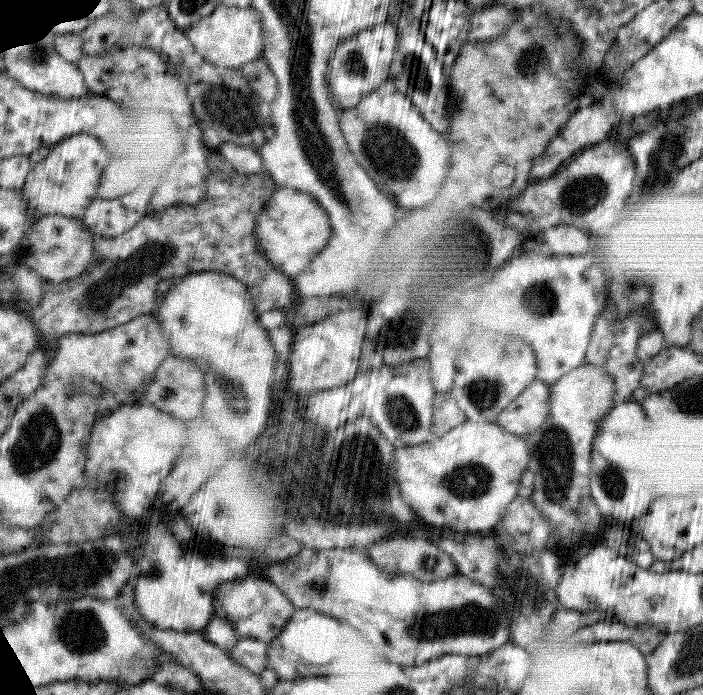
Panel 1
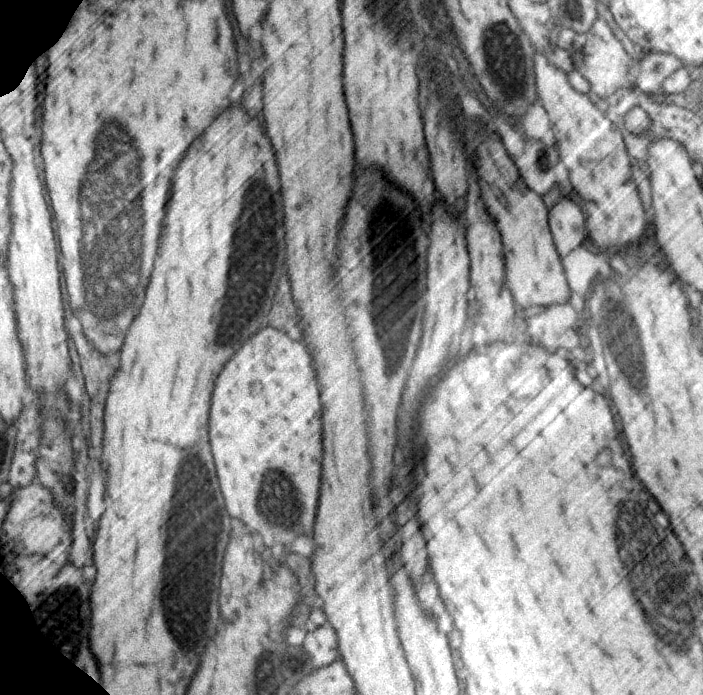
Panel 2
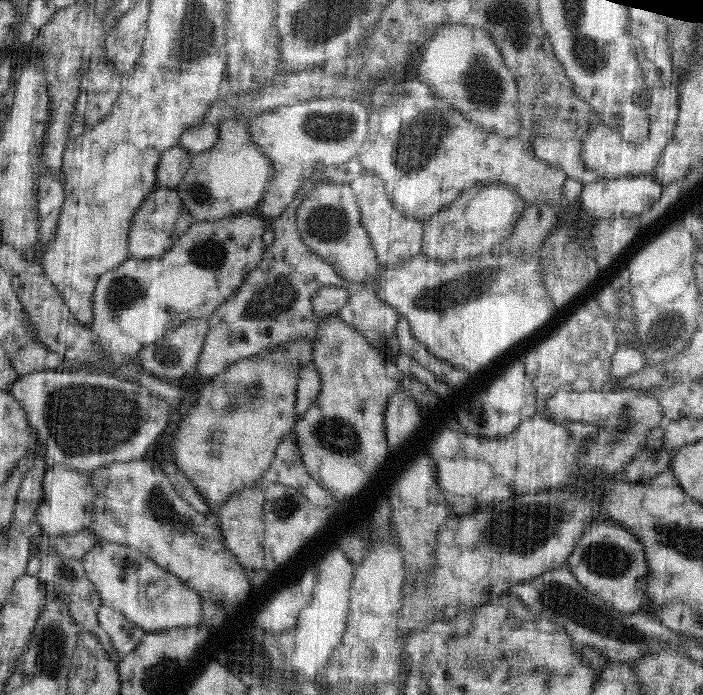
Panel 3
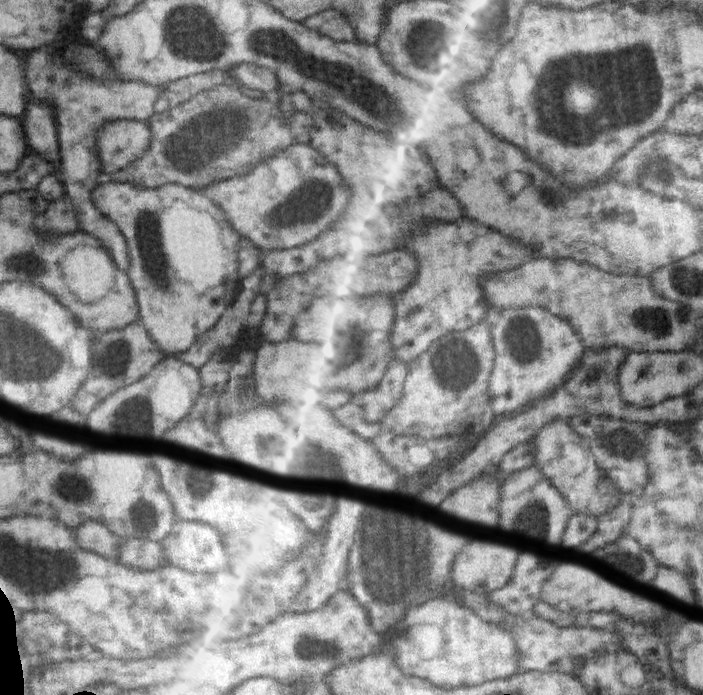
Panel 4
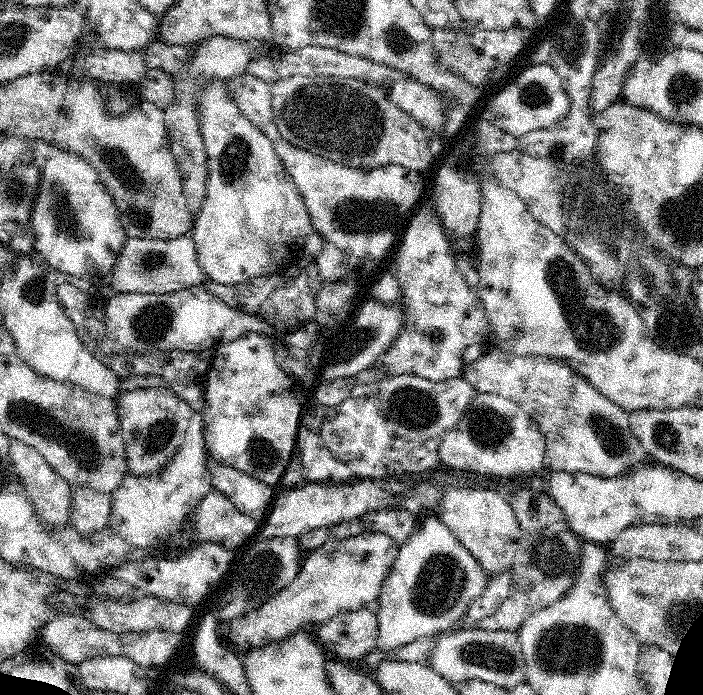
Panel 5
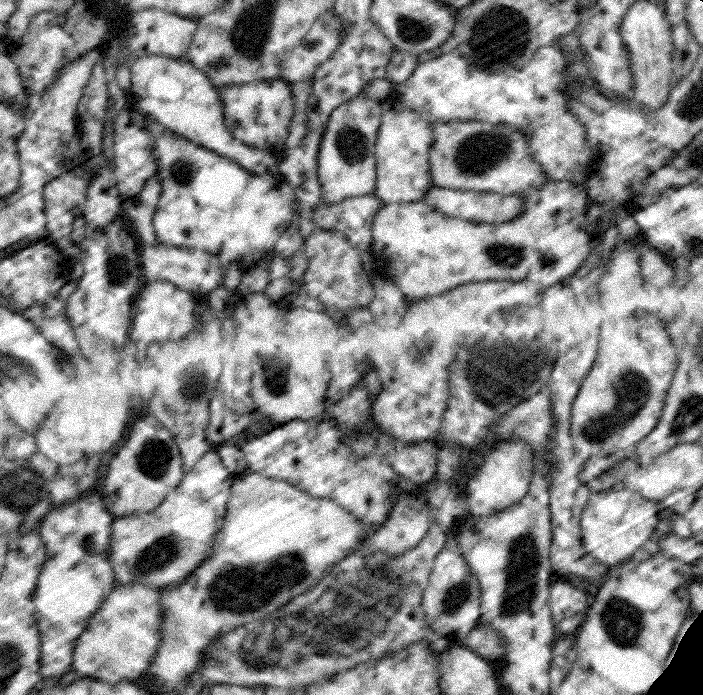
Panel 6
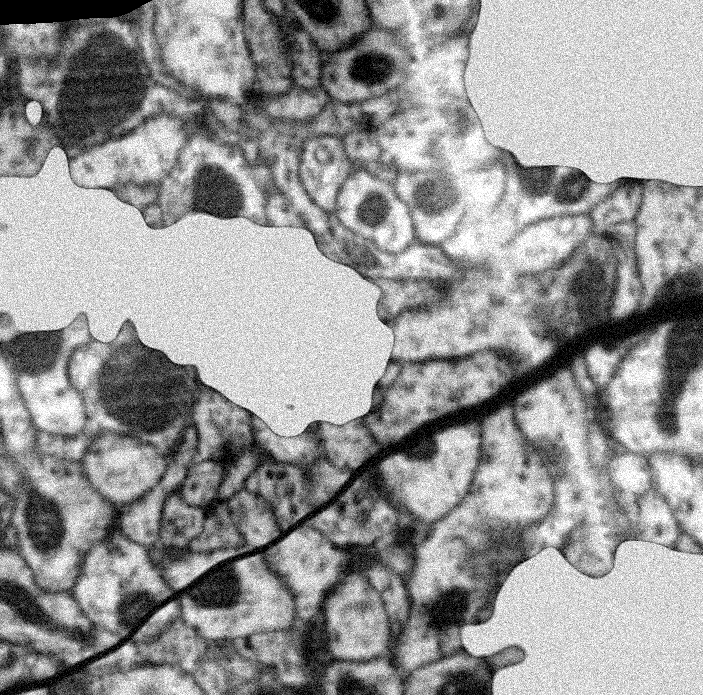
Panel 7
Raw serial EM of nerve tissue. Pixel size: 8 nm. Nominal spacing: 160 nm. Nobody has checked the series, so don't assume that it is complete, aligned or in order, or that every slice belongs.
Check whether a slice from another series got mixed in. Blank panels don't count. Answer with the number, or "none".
2

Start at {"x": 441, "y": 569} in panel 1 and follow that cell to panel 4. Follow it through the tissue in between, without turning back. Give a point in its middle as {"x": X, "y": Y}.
{"x": 314, "y": 501}

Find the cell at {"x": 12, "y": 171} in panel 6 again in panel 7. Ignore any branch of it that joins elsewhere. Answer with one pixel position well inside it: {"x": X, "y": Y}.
{"x": 39, "y": 339}

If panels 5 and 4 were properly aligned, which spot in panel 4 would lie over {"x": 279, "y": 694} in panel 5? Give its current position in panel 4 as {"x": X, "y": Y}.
{"x": 445, "y": 645}

